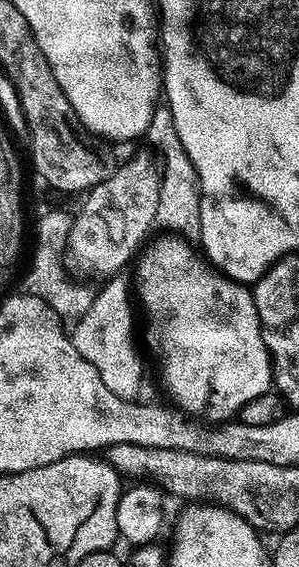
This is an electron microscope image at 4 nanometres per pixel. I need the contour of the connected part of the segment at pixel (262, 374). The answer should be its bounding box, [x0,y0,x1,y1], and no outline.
[136,237,272,424]

